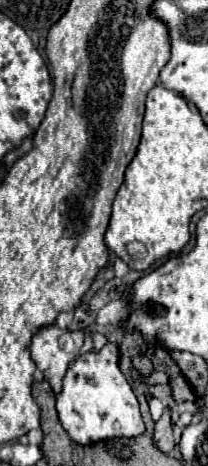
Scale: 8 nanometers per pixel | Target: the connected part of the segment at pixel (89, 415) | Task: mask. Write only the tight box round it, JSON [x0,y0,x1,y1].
[56,343,146,445]

